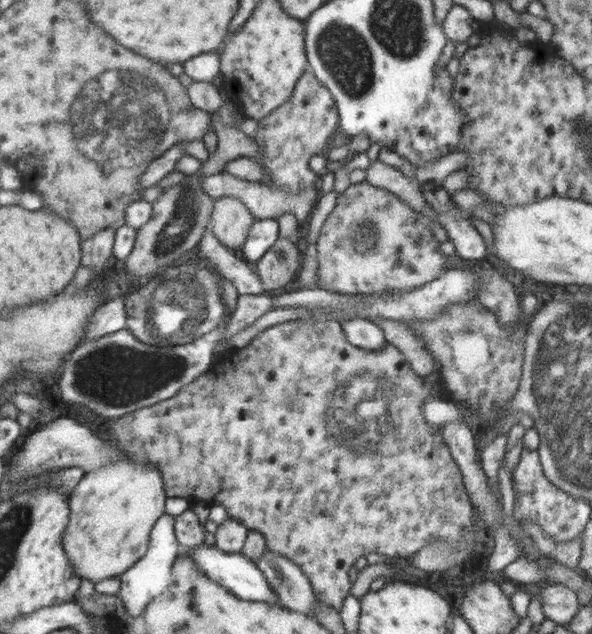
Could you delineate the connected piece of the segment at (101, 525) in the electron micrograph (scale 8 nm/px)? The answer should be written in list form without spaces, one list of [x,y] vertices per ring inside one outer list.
[[[120,460],[84,473],[80,483],[74,487],[70,499],[70,523],[62,539],[77,576],[100,583],[108,577],[121,577],[146,555],[151,544],[151,535],[156,522],[167,513],[166,481],[156,464]]]

